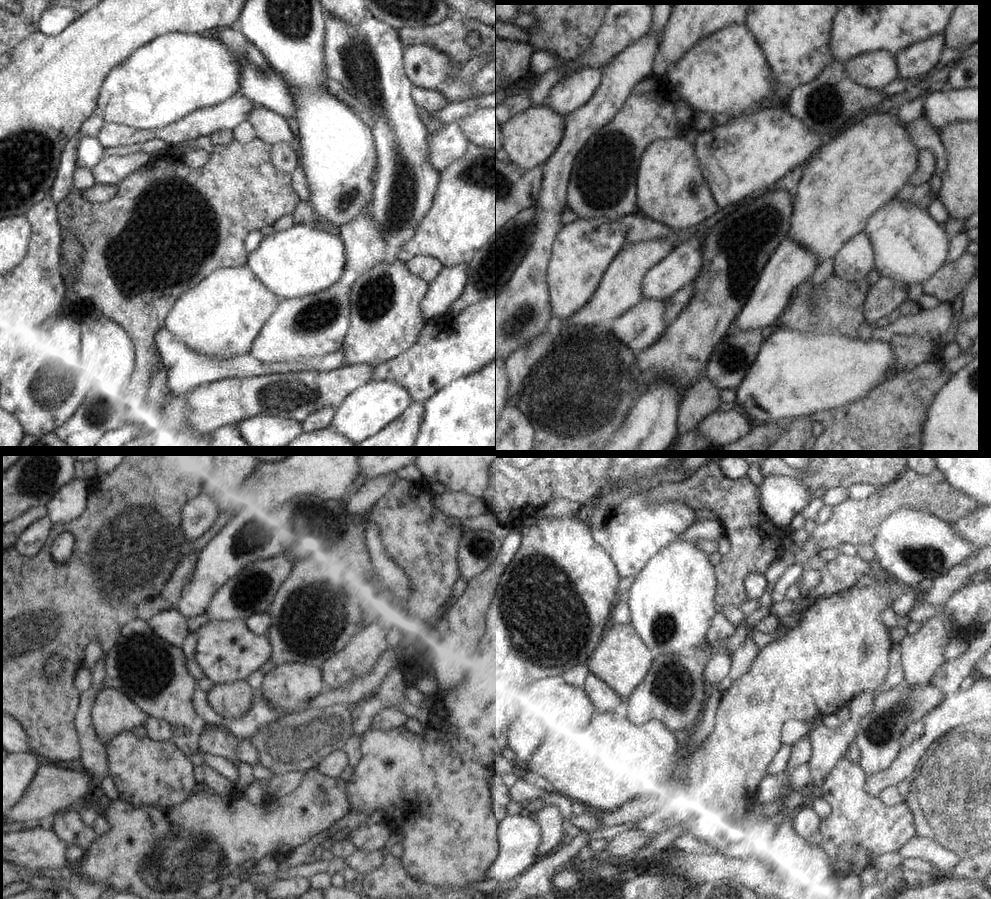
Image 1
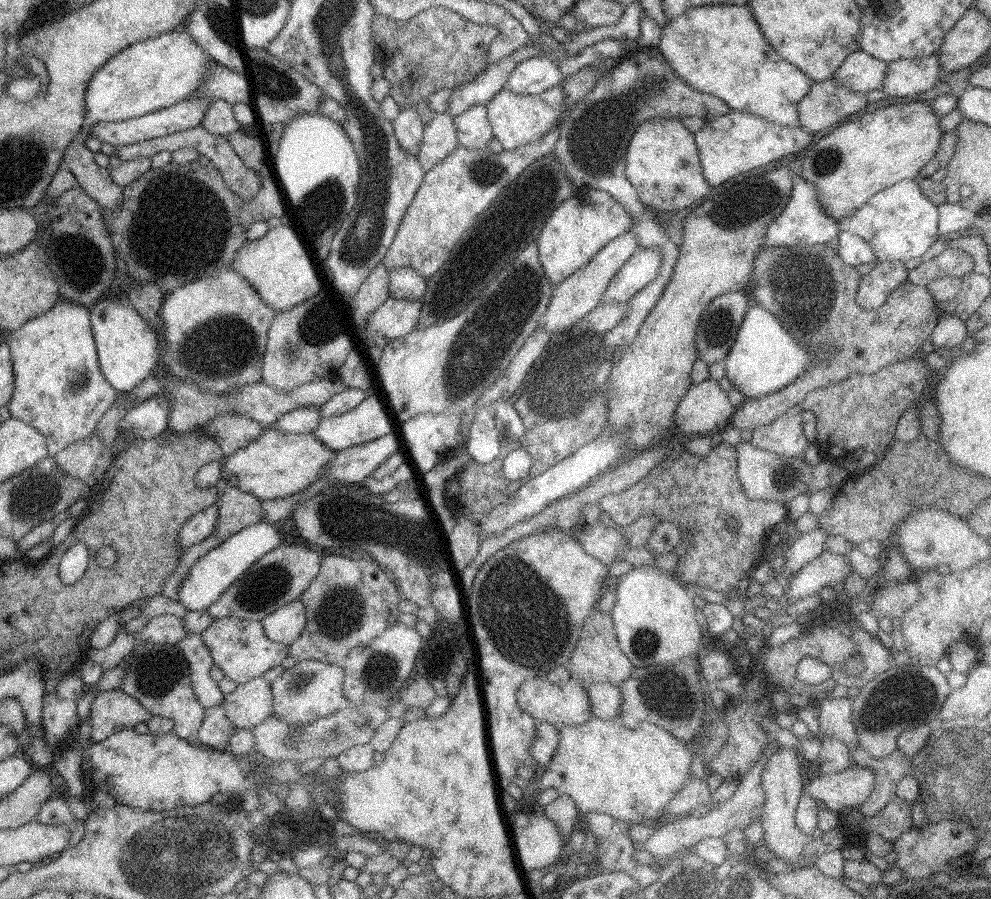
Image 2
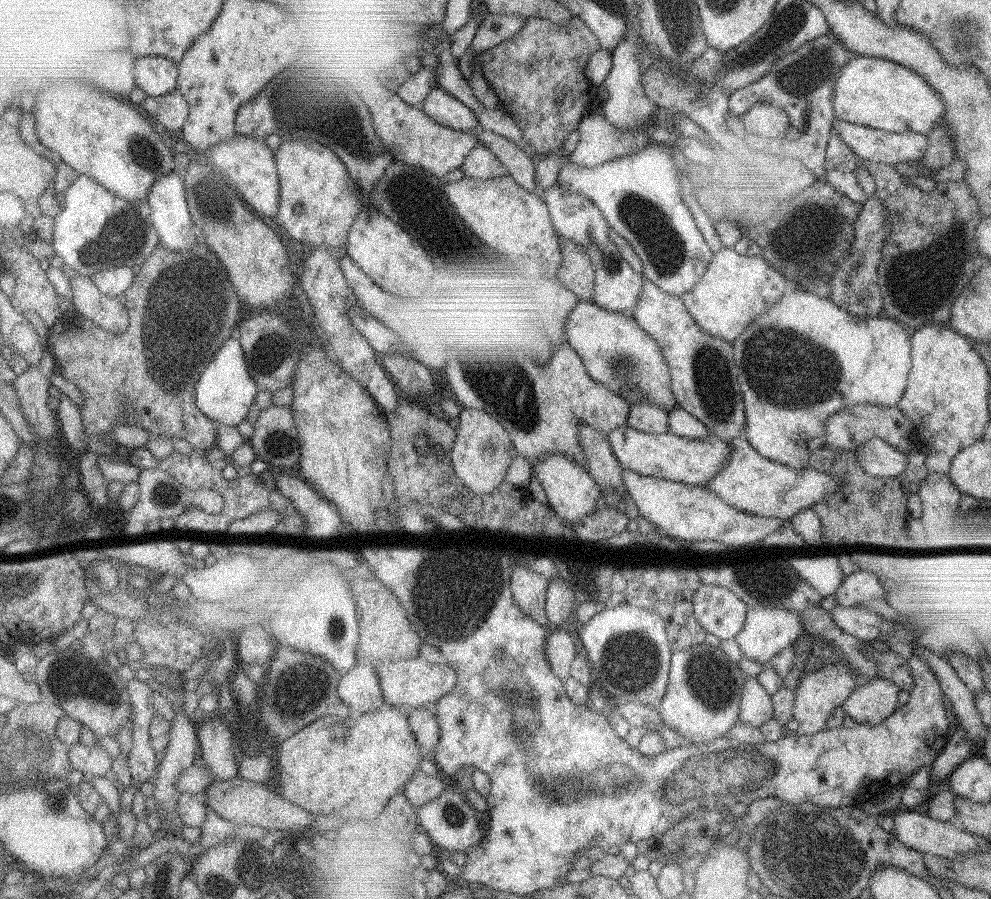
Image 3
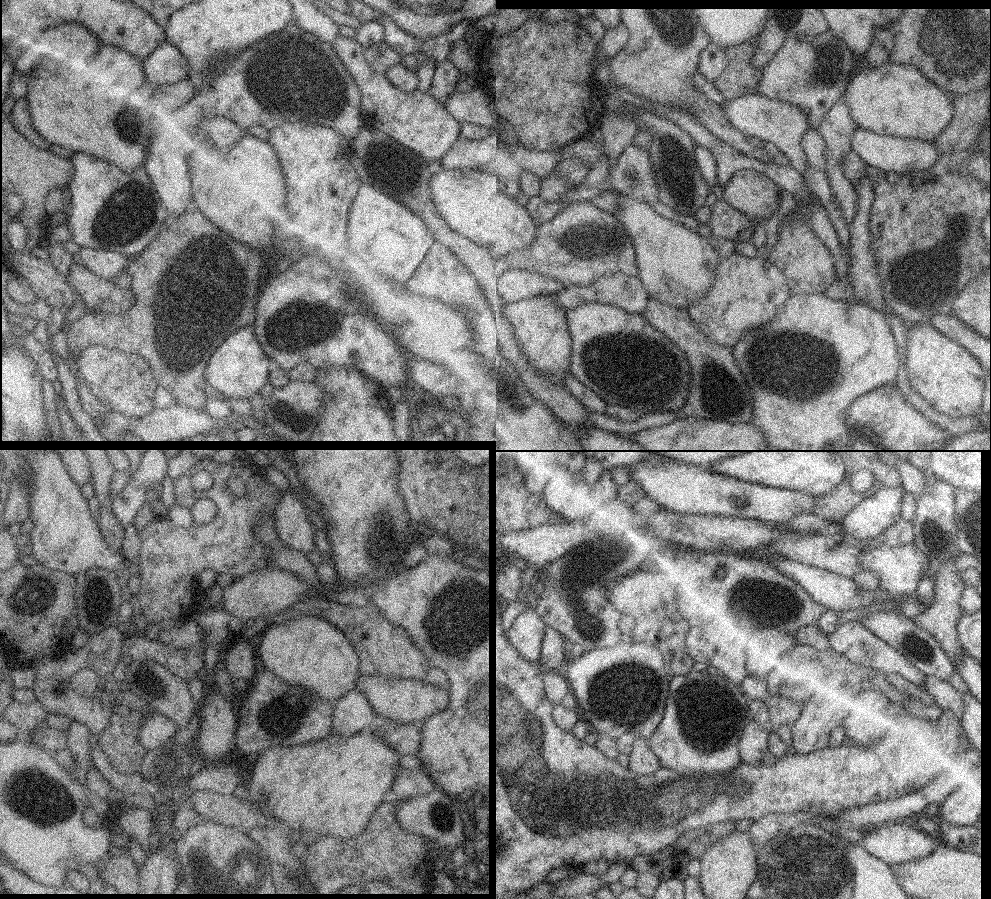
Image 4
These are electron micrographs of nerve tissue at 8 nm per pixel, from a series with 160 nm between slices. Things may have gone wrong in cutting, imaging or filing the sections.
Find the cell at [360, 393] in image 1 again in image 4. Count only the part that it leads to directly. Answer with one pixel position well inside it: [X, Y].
[704, 445]

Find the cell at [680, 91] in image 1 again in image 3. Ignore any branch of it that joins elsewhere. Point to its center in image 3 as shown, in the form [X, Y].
[254, 39]

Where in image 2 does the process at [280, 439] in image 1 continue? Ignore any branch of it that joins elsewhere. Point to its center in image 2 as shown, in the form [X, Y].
[304, 420]

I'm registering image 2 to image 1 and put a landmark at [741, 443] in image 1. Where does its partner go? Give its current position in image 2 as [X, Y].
[733, 425]

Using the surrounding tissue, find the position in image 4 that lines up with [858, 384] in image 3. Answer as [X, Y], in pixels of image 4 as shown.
[851, 374]

